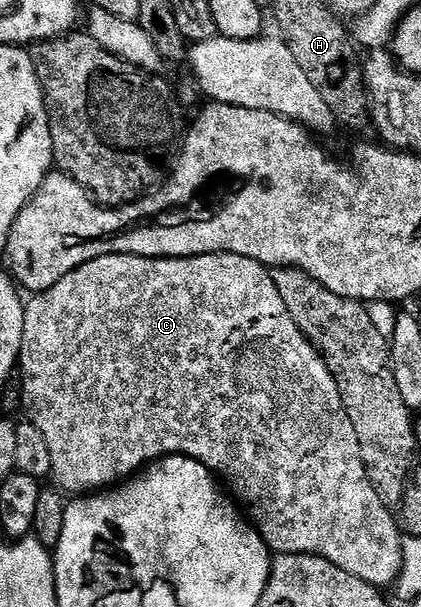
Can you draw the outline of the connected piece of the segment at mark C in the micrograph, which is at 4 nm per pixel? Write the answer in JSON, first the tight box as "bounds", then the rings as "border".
{"bounds":[17,254,403,589],"border":[[[225,254],[194,255],[191,259],[106,255],[73,269],[73,273],[61,277],[61,281],[49,290],[32,294],[25,306],[23,344],[17,364],[18,374],[23,376],[21,407],[24,412],[27,410],[26,418],[30,423],[41,429],[45,445],[49,445],[49,458],[53,460],[50,478],[56,479],[64,492],[95,493],[126,480],[146,467],[149,461],[162,459],[164,455],[188,455],[209,468],[229,491],[231,486],[234,502],[242,508],[272,552],[320,555],[345,569],[345,573],[380,589],[390,588],[398,579],[403,567],[403,539],[396,516],[392,508],[385,506],[381,497],[377,497],[377,489],[373,489],[369,481],[361,461],[361,445],[357,445],[357,433],[353,433],[353,421],[349,421],[345,413],[333,373],[329,373],[322,355],[308,341],[305,333],[297,329],[293,317],[289,317],[289,309],[285,309],[285,301],[281,301],[281,293],[277,293],[271,271],[263,264],[249,257]]]}

